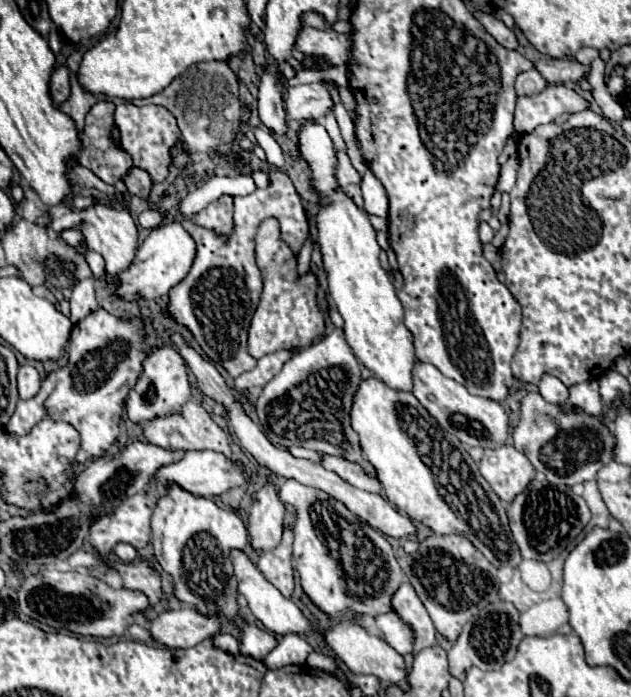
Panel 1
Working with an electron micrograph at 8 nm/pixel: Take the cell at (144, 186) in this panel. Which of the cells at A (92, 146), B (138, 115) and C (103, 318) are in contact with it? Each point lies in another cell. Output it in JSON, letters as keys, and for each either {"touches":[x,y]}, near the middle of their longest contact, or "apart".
{"A":{"touches":[125,173]},"B":{"touches":[146,171]},"C":"apart"}

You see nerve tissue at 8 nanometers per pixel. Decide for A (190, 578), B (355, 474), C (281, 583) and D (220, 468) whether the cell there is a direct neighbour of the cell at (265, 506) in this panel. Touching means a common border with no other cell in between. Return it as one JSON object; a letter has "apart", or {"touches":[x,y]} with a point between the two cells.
{"A":{"touches":[246,530]},"B":"apart","C":{"touches":[277,545]},"D":"apart"}

